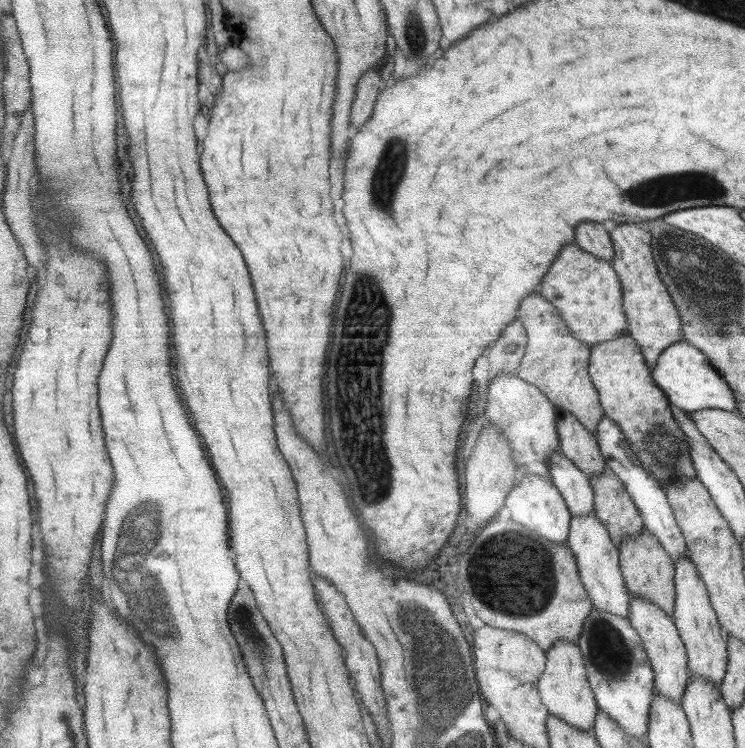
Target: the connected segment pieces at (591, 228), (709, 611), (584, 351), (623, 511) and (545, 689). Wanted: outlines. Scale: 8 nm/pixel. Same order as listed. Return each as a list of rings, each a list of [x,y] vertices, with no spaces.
[[[586,222],[575,228],[575,243],[586,252],[604,260],[614,258],[614,243],[602,223]]]
[[[688,556],[674,560],[675,602],[673,620],[685,644],[691,674],[702,676],[720,685],[727,670],[727,638],[710,602],[704,580]]]
[[[539,289],[522,300],[515,318],[523,322],[528,338],[517,376],[536,386],[552,405],[576,416],[586,430],[595,434],[605,413],[589,376],[591,347],[571,333],[557,308],[541,295]]]
[[[607,467],[602,474],[590,478],[595,494],[594,512],[618,547],[622,540],[638,536],[645,526],[630,494],[620,478]]]
[[[559,639],[552,648],[548,649],[546,668],[538,683],[542,702],[549,710],[549,714],[554,714],[564,722],[568,722],[572,728],[593,732],[594,720],[596,720],[599,706],[587,677],[580,646],[576,642]]]

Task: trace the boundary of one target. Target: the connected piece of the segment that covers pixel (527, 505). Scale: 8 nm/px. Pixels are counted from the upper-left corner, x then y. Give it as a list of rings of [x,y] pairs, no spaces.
[[[522,473],[518,476],[514,488],[506,496],[506,508],[512,510],[514,522],[530,528],[538,536],[544,536],[550,542],[567,544],[570,522],[573,518],[568,511],[564,497],[551,480],[546,480],[544,476],[538,476],[535,473]]]

